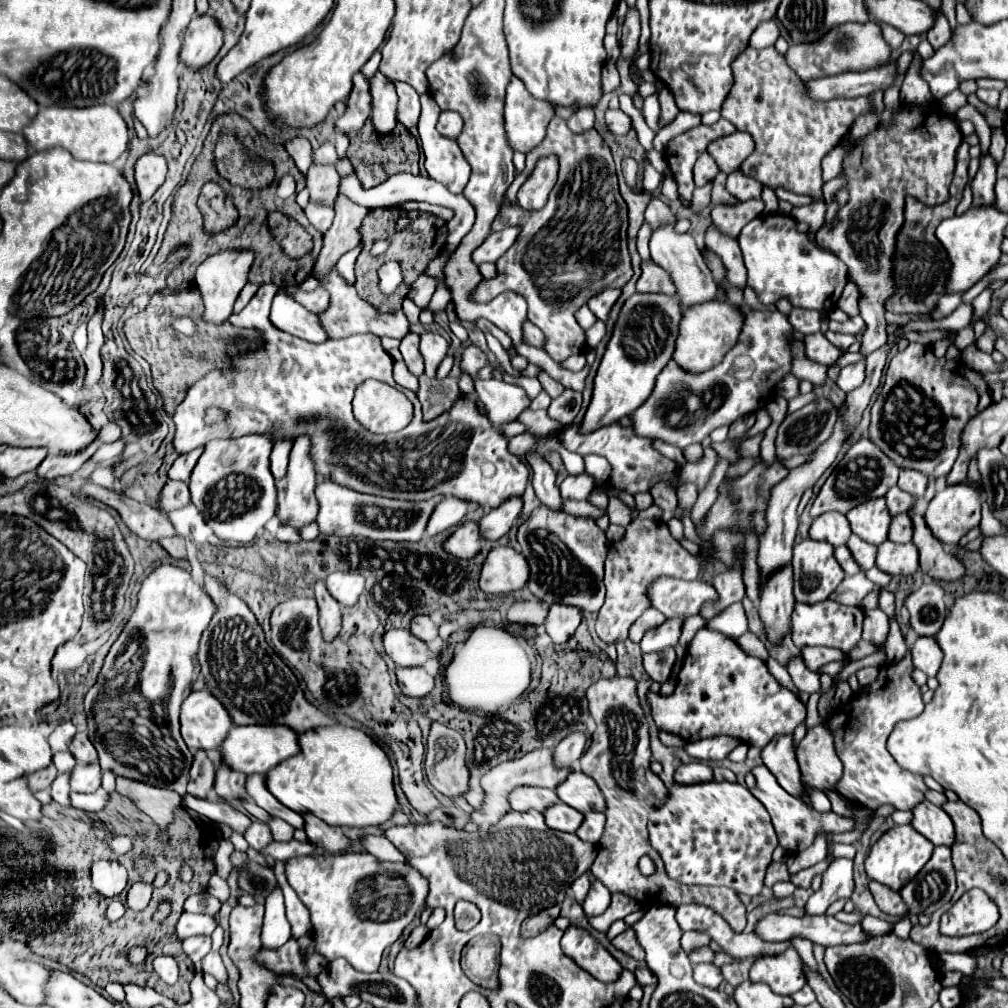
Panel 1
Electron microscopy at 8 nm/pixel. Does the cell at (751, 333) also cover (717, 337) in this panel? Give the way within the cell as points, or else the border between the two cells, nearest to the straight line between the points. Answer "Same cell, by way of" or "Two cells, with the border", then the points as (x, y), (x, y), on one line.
Two cells, with the border (673, 359), (677, 367), (680, 367), (681, 371), (687, 372), (689, 375), (700, 375), (702, 372), (715, 368), (736, 345), (746, 315)

